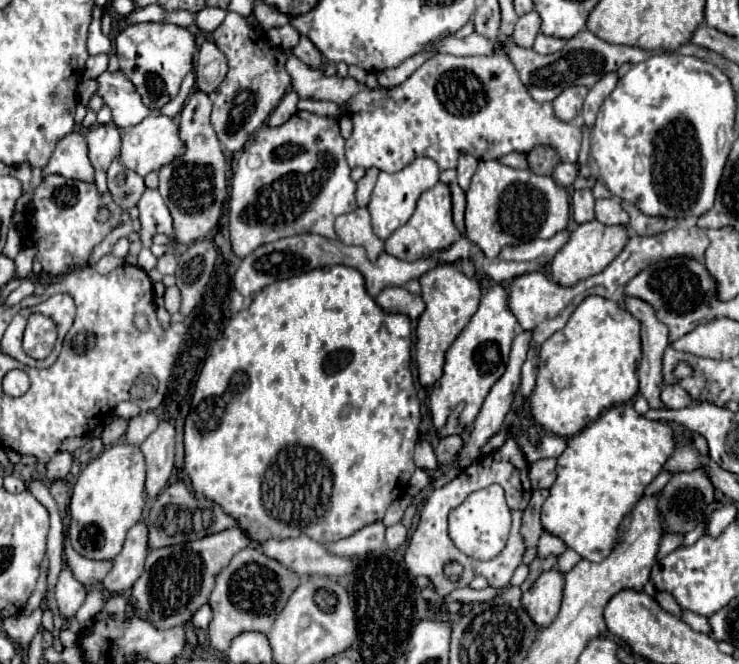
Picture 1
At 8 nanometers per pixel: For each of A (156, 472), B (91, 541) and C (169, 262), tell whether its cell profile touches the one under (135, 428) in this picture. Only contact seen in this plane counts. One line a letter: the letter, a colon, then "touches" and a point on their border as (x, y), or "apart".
A: touches (149, 435)
B: touches (131, 444)
C: apart

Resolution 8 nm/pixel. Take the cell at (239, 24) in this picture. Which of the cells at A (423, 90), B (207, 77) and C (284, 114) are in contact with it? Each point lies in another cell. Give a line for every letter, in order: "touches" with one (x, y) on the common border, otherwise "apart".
A: touches (287, 71)
B: touches (225, 58)
C: touches (277, 105)

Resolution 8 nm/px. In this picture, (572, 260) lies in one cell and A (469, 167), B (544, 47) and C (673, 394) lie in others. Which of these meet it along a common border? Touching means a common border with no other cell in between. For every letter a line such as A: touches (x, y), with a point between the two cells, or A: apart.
A: apart
B: apart
C: apart

